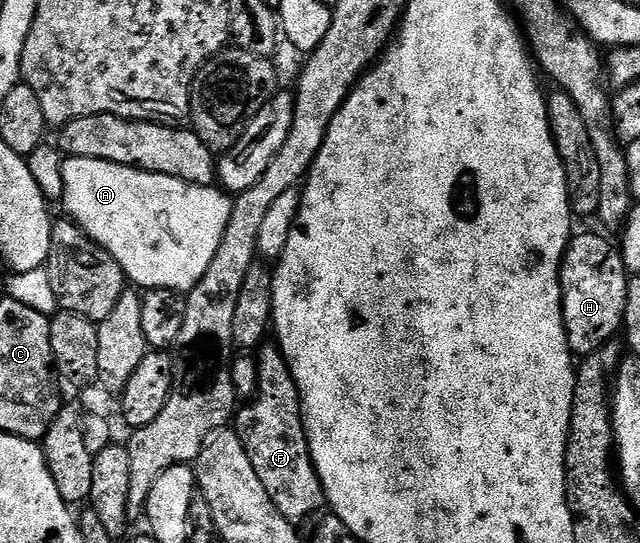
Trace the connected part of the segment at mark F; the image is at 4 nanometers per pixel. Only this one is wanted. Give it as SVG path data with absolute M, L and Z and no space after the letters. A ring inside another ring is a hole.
M260 346L257 351L255 396L236 410L233 429L241 445L245 445L245 453L261 480L261 485L265 485L269 501L273 501L281 517L285 517L293 525L300 525L310 515L318 516L324 510L323 486L311 460L307 431L303 427L303 406L299 400L299 390L293 381L293 373L278 346L267 346Z

